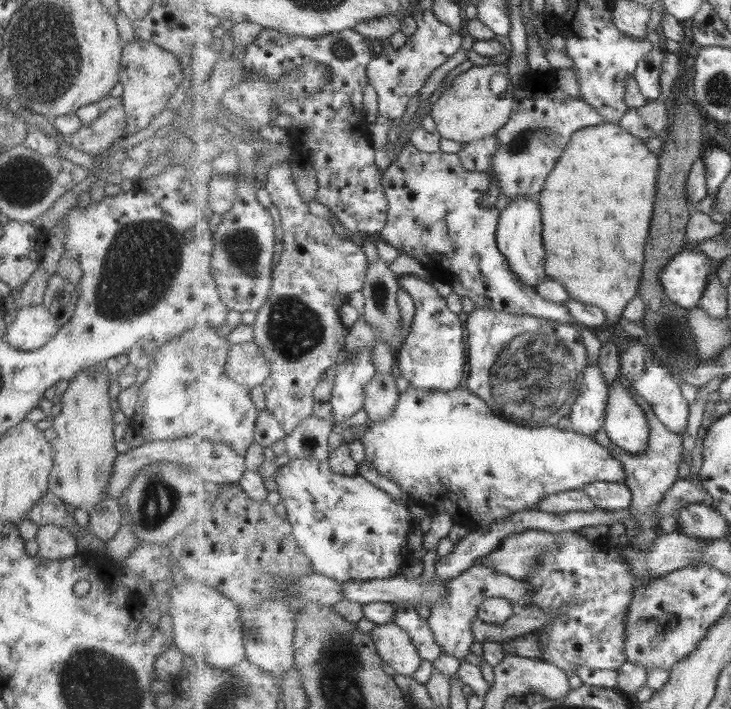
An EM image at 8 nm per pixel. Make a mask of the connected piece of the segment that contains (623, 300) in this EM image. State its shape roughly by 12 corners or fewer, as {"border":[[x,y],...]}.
{"border":[[575,132],[538,194],[546,273],[620,324],[639,294],[658,155]]}

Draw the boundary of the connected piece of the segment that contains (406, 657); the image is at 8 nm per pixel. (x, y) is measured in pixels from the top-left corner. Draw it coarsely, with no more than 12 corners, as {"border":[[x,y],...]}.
{"border":[[394,622],[370,633],[379,655],[412,677],[423,662],[410,634]]}

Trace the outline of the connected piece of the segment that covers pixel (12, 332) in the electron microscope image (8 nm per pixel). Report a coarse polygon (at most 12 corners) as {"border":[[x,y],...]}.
{"border":[[39,303],[19,307],[4,334],[11,348],[42,347],[57,329]]}

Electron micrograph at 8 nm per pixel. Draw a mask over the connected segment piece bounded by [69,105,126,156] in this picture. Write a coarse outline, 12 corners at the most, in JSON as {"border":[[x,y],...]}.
{"border":[[122,105],[109,107],[70,135],[95,156],[125,137]]}

